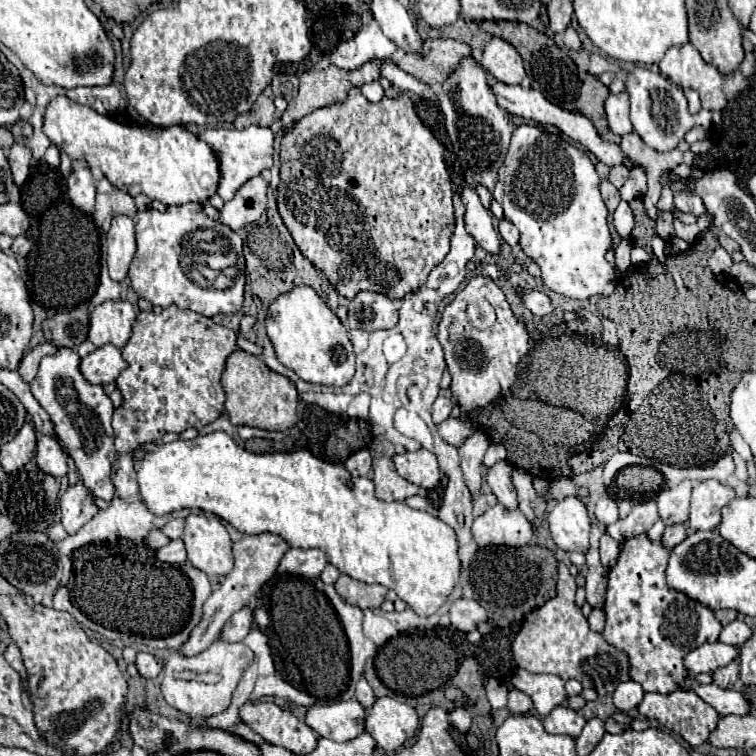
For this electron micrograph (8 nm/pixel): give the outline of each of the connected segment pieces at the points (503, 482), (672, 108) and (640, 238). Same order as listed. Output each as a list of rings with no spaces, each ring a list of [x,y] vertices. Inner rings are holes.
[[[497,462],[495,466],[489,468],[489,474],[487,474],[487,484],[491,486],[493,494],[507,510],[517,508],[517,490],[511,484],[511,470],[513,468],[509,462]]]
[[[633,66],[629,70],[627,80],[625,80],[625,90],[629,94],[633,130],[643,138],[643,142],[647,146],[651,146],[659,152],[673,150],[693,126],[705,124],[705,118],[706,129],[711,127],[711,123],[717,125],[722,121],[721,112],[703,109],[697,116],[689,114],[687,98],[683,94],[683,90],[679,86],[675,86],[675,82],[669,82],[667,78],[663,78],[661,74],[653,74],[651,70],[641,68],[641,66]]]
[[[633,200],[631,202],[631,210],[635,214],[635,228],[631,232],[631,240],[635,246],[641,246],[649,252],[651,250],[651,238],[657,236],[655,234],[655,220],[651,220],[647,214],[645,214],[645,208],[643,208],[643,202],[641,200]]]

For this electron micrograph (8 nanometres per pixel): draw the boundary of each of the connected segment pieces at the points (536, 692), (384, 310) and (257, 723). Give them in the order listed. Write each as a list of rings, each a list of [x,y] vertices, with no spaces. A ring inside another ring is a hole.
[[[517,670],[513,676],[513,686],[517,690],[527,692],[533,698],[535,710],[541,716],[547,716],[555,706],[567,702],[565,684],[559,676],[553,674],[529,674],[525,670]]]
[[[359,292],[349,300],[349,328],[361,330],[389,330],[397,322],[397,308],[393,300],[377,292]]]
[[[247,702],[239,708],[239,718],[271,744],[279,744],[293,754],[311,754],[317,746],[315,732],[291,712],[271,702]]]

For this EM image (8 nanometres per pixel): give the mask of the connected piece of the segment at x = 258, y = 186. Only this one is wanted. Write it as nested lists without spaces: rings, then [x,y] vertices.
[[[255,176],[249,182],[245,182],[237,190],[235,198],[225,202],[219,222],[229,226],[231,230],[239,230],[259,220],[267,204],[267,186],[269,182],[263,176]]]

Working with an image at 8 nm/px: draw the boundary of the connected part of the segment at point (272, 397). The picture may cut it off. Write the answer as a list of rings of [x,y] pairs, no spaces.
[[[235,350],[229,354],[225,372],[221,378],[225,388],[225,410],[235,426],[255,426],[261,430],[287,430],[297,424],[297,404],[299,394],[295,384],[273,370],[267,368],[263,358]]]

